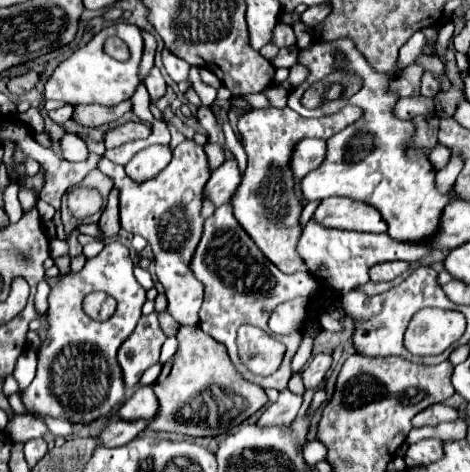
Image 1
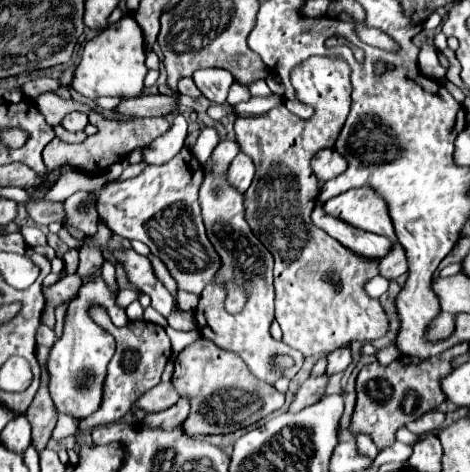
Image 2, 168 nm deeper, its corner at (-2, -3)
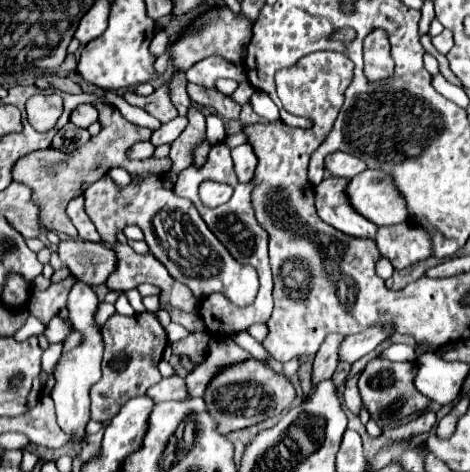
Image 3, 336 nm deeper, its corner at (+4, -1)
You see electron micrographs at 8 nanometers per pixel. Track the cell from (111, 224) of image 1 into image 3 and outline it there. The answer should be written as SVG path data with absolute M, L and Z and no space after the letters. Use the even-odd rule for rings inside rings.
M68 275L66 279L52 283L46 291L34 293L34 301L30 303L30 313L46 325L62 307L66 307L68 291L72 289L72 283L76 283L76 281L78 279L74 275Z

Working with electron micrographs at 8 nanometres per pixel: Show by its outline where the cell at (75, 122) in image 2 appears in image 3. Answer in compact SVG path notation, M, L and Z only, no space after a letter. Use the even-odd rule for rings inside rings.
M86 103L86 105L78 105L74 111L72 111L72 115L70 115L70 123L74 123L76 127L80 127L80 129L86 129L90 123L94 123L98 119L98 111L90 105L90 103Z

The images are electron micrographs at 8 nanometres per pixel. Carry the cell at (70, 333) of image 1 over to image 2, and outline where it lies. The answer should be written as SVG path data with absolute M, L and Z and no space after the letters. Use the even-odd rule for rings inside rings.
M92 277L90 281L82 283L78 289L78 297L72 299L66 311L66 325L64 325L64 335L58 339L50 351L48 359L48 373L50 373L50 397L54 405L74 417L82 419L94 413L102 401L102 385L106 377L106 365L110 363L114 355L116 341L114 337L104 331L92 317L90 317L90 307L100 305L108 311L112 323L116 327L122 327L128 323L128 315L124 309L116 305L116 295L108 291L108 285L104 283L102 277Z

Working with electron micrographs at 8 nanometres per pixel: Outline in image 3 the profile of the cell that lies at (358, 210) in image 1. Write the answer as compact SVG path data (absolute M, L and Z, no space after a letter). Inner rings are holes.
M366 169L346 185L350 205L376 227L390 227L408 219L404 199L396 191L390 175Z

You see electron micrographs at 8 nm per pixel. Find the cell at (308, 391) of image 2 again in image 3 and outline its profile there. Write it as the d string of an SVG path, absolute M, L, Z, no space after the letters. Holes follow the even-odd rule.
M328 335L324 345L320 347L316 359L314 359L314 369L312 369L312 387L316 387L320 381L330 379L332 373L336 371L338 365L338 345L344 337L342 335Z

